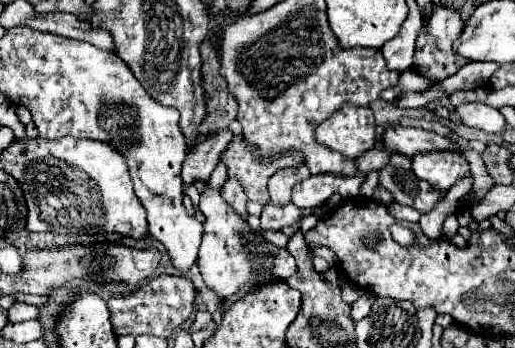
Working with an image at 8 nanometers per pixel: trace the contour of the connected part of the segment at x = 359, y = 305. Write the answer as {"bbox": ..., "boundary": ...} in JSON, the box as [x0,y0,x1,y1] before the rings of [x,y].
{"bbox":[351,291,375,321],"boundary":[[[365,291],[365,293],[351,305],[351,317],[353,317],[355,321],[361,321],[365,315],[369,315],[373,301],[375,301],[375,295],[373,295],[371,291]]]}

